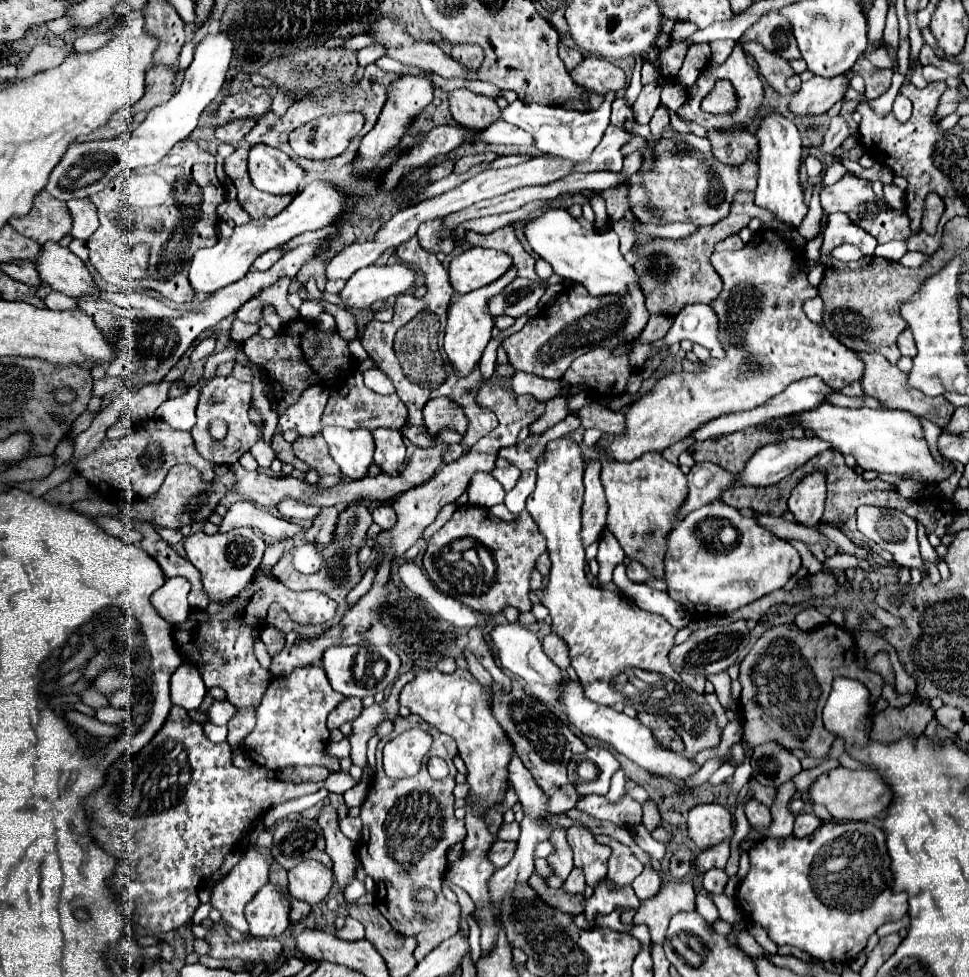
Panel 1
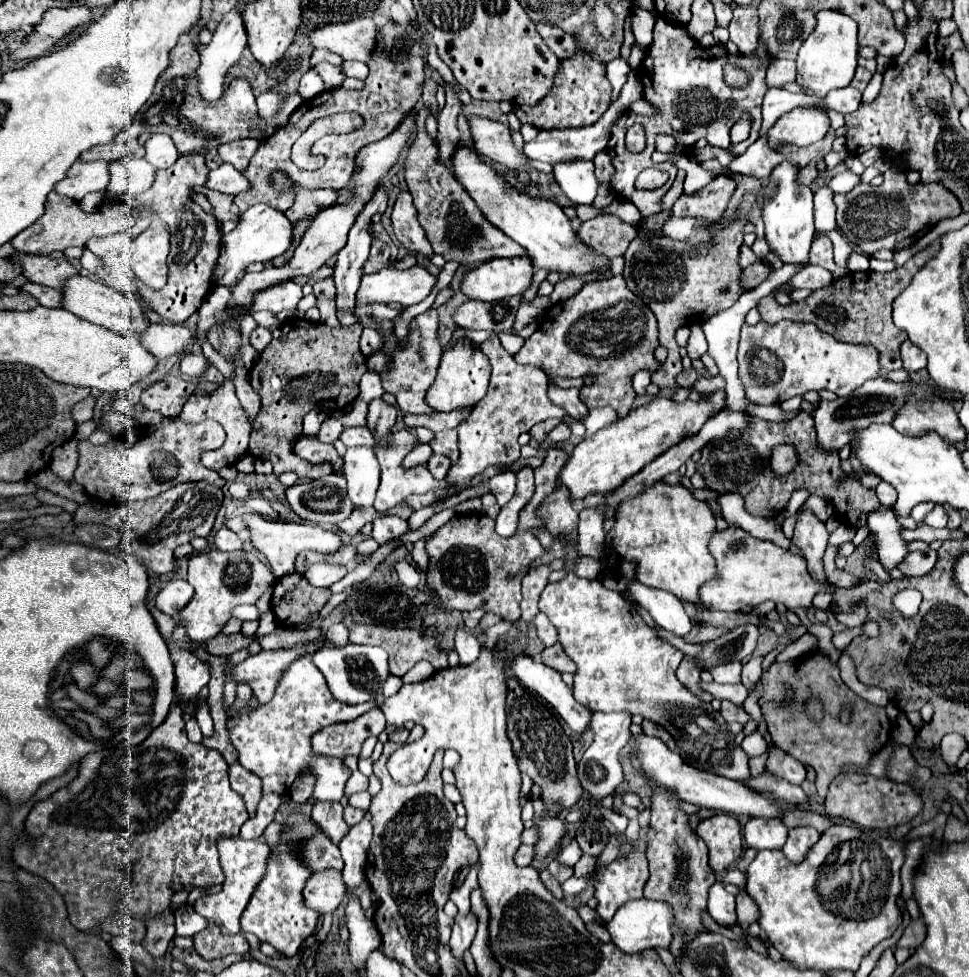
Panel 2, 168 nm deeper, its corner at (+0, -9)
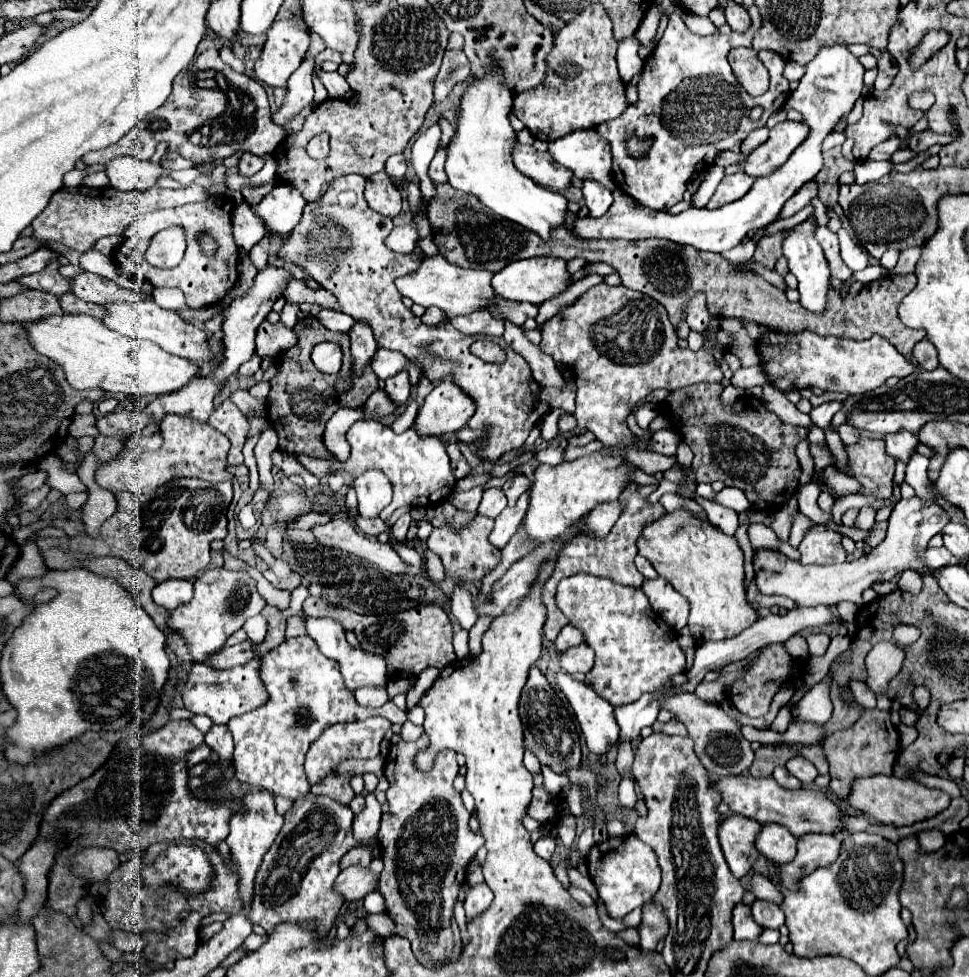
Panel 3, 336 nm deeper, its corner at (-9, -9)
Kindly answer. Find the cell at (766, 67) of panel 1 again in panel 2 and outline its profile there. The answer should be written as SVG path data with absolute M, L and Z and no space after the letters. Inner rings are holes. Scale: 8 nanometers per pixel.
M734 7L734 17L728 25L730 39L742 55L750 55L758 45L758 11L756 7Z

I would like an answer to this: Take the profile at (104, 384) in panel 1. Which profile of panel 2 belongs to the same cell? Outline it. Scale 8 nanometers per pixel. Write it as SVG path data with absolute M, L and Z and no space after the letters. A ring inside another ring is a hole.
M86 397L82 399L76 407L72 407L72 419L76 425L84 423L84 421L90 421L92 419L92 411L94 411L94 403L96 399L94 397Z

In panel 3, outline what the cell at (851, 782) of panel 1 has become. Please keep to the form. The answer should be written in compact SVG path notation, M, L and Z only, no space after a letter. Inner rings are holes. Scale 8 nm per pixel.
M873 775L873 777L861 777L851 783L851 791L847 795L847 805L863 811L865 815L871 815L877 823L883 825L913 825L917 821L929 819L937 815L939 811L949 807L951 797L939 789L929 789L921 783L915 783L913 779L899 779L895 775Z

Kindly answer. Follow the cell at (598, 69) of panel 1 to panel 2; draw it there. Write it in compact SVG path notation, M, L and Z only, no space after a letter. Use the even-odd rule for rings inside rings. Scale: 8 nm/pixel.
M576 51L570 59L560 61L560 71L556 73L552 93L548 93L540 103L532 107L516 107L514 113L522 123L530 123L538 129L566 129L566 127L586 127L596 123L612 103L612 85L606 79L606 65L594 61L586 51Z

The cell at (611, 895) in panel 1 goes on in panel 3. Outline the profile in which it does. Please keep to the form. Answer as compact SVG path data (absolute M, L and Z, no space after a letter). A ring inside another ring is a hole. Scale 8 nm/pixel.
M635 835L607 839L595 845L587 855L587 867L589 877L593 879L599 897L605 901L609 917L613 919L623 919L627 913L641 907L645 901L651 901L659 891L661 869L657 863L657 855Z

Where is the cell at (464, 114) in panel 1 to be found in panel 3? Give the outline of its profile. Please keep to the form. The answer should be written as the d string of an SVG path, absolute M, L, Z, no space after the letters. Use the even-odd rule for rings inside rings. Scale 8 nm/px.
M515 141L513 145L513 163L527 177L535 179L535 183L543 187L553 187L555 191L569 187L573 173L565 171L549 153L537 151L533 145L525 145Z

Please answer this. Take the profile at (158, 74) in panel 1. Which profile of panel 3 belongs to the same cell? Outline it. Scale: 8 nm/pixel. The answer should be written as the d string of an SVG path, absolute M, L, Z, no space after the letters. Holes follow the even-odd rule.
M203 39L189 67L185 67L185 71L175 77L173 91L167 101L157 111L139 121L137 127L133 127L113 147L85 155L83 163L105 165L111 159L123 155L131 155L139 161L149 161L159 141L167 141L175 151L179 151L193 163L211 163L215 159L225 159L233 153L243 151L263 157L267 153L273 153L281 139L285 139L283 127L277 127L269 119L269 115L271 111L263 85L257 79L251 79L245 73L237 73L235 69L225 65L219 57L215 41ZM197 81L203 81L203 87L199 87ZM193 135L197 135L199 145L193 143Z

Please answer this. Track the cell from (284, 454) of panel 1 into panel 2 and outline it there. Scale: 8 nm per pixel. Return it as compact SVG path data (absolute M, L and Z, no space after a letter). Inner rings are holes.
M292 317L282 323L282 337L274 339L256 359L250 369L250 385L262 397L262 409L256 417L256 431L250 435L250 453L258 459L268 459L274 465L274 475L294 471L300 479L318 479L332 471L330 463L304 463L292 451L294 441L302 435L300 423L304 415L316 407L324 411L342 411L358 397L360 377L368 371L366 357L358 349L362 325L348 329L328 327Z

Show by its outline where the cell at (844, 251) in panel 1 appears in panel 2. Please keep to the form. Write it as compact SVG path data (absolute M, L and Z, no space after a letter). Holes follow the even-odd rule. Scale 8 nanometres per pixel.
M838 229L828 231L826 235L828 235L828 237L832 239L832 243L834 243L834 261L836 261L840 267L846 267L846 259L848 259L848 255L852 253L852 245L844 241L844 237L840 235Z

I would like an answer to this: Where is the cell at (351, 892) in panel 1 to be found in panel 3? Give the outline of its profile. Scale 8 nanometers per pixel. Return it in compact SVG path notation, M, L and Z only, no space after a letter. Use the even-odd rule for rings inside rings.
M374 793L365 796L366 806L361 815L355 817L353 821L353 837L363 845L373 849L377 843L377 833L379 833L379 821L381 821L381 807L377 803Z

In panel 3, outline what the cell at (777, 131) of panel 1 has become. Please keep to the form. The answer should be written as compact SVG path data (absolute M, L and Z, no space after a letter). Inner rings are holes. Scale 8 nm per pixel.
M807 217L803 223L791 227L791 229L785 229L783 231L783 241L781 241L781 247L783 247L783 255L787 257L789 261L789 271L797 277L799 281L799 293L801 293L801 299L799 303L809 309L809 311L815 311L815 313L821 313L825 309L825 293L829 291L829 265L827 265L827 259L821 251L821 245L817 243L815 239L815 231L817 231L817 221L815 217Z

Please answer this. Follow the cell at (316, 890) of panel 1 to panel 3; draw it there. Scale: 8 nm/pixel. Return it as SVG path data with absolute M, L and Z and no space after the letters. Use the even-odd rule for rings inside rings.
M347 867L339 873L333 889L343 897L343 901L357 901L377 889L377 877L369 869Z

